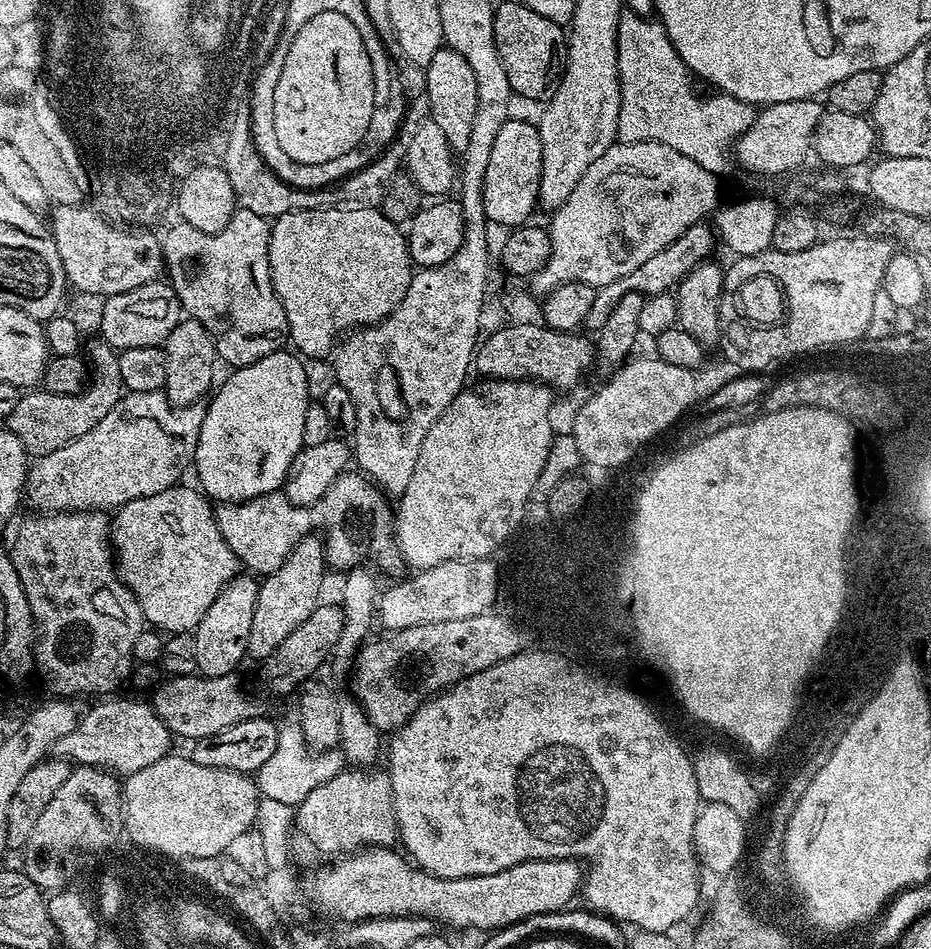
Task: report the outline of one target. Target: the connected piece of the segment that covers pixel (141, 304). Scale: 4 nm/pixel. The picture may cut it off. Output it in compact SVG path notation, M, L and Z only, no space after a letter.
M153 282L114 294L103 301L100 308L100 332L103 343L123 350L134 346L163 346L170 338L170 330L182 319L180 300L168 282Z

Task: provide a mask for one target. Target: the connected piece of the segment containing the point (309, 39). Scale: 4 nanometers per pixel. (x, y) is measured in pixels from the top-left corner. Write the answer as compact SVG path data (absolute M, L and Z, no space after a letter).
M324 8L324 12L312 12L296 28L292 52L288 52L288 64L284 64L284 76L280 76L280 88L276 88L276 136L280 136L288 156L332 160L360 140L360 132L368 124L368 112L372 112L368 60L372 56L364 48L364 36L360 36L360 28L348 12Z

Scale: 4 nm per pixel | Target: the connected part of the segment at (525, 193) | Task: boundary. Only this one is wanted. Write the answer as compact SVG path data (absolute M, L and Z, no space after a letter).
M509 118L502 130L498 130L498 138L494 138L494 146L490 146L490 162L486 162L484 175L484 219L493 225L501 224L504 230L521 227L533 219L532 211L537 211L540 199L538 186L542 178L542 138L540 129L528 120Z

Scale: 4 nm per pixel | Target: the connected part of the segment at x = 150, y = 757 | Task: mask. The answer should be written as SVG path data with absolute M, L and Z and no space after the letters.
M108 698L105 704L96 704L89 712L85 711L80 717L80 721L74 726L74 730L69 736L65 736L62 741L62 748L65 748L70 755L76 759L77 765L86 768L103 768L120 778L127 778L135 774L138 770L146 770L146 766L154 766L154 762L158 762L158 758L169 755L173 751L172 743L174 743L174 737L171 730L162 722L162 718L158 718L158 714L152 709L151 703L145 702L144 704L140 700L112 700L116 698Z

